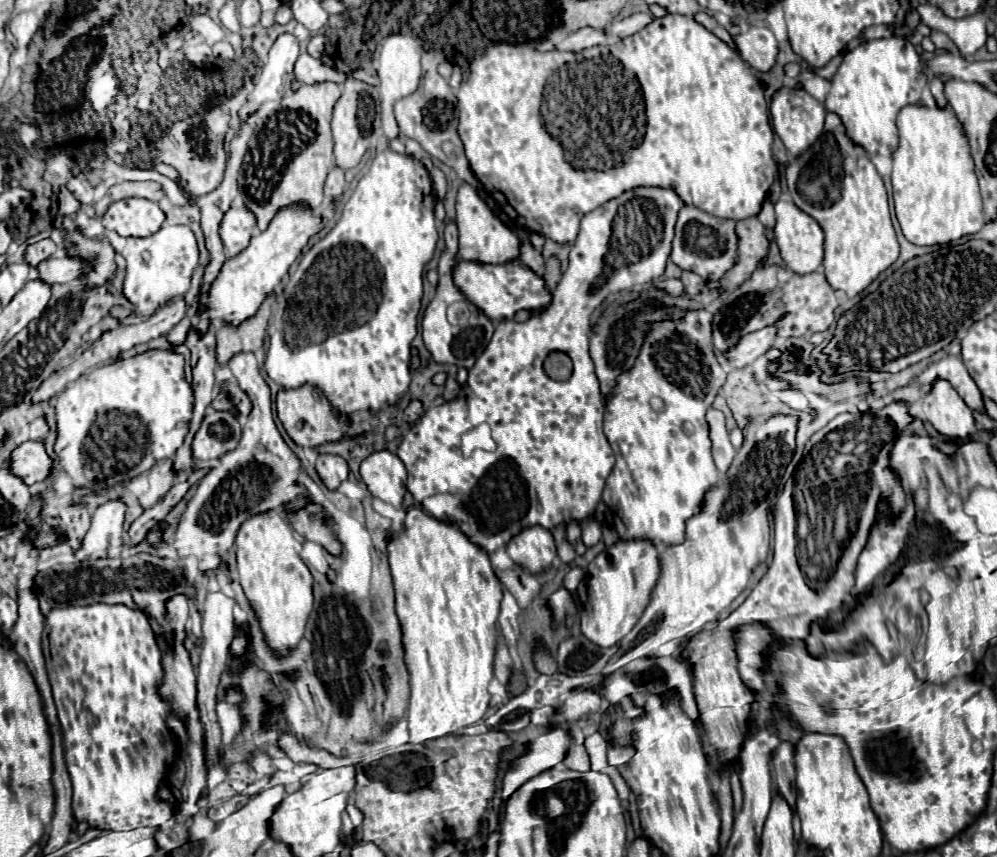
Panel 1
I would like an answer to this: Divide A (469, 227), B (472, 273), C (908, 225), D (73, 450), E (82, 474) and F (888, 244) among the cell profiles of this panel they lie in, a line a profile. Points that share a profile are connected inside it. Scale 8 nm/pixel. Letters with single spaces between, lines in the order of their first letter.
A
B
C
D E
F

